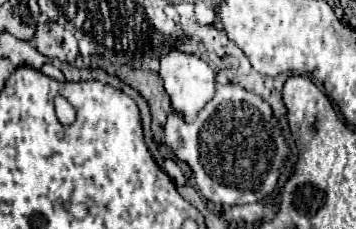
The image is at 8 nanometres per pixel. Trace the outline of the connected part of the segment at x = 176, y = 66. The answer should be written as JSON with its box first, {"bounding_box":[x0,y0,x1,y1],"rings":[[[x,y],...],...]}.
{"bounding_box":[159,49,215,121],"rings":[[[171,49],[161,55],[161,69],[159,75],[163,77],[165,91],[171,97],[171,105],[175,111],[183,113],[185,121],[193,121],[197,113],[205,107],[205,103],[213,97],[213,85],[215,85],[215,71],[201,59],[189,53],[183,53],[179,49]]]}

